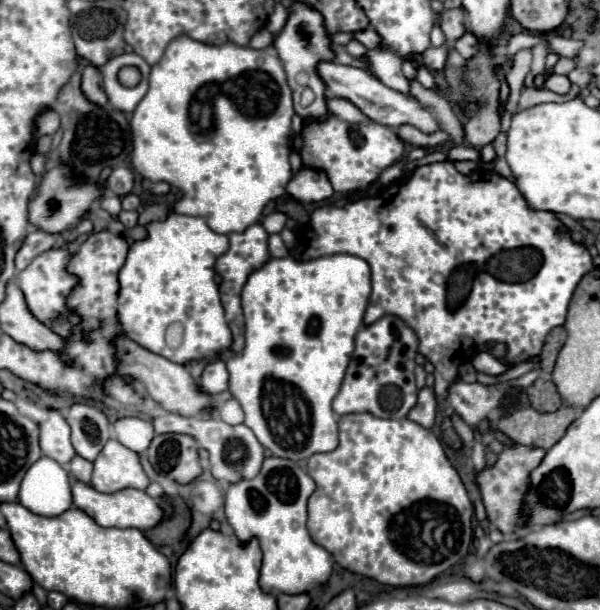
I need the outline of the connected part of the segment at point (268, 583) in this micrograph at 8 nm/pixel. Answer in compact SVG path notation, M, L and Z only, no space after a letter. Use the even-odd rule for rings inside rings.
M266 458L264 466L262 466L262 474L258 474L252 480L240 480L236 484L230 484L226 490L226 520L232 526L236 538L246 544L252 538L256 538L260 542L262 548L262 570L260 570L260 588L266 594L308 594L310 590L322 586L328 582L330 572L332 572L332 558L330 554L320 548L318 544L312 542L308 528L306 528L306 520L308 520L308 498L312 496L312 490L316 488L316 484L312 482L312 478L298 468L292 460L284 460L284 458ZM260 498L264 500L264 508L262 510L254 510L254 500Z

